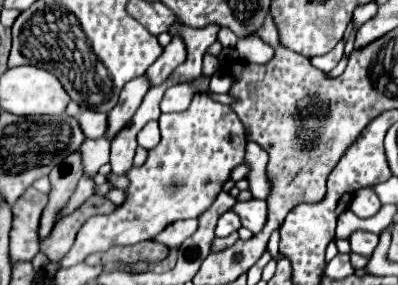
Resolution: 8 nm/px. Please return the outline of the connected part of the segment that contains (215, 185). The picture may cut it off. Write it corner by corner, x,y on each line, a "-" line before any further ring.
196,93
190,107
182,113
168,113
160,115
160,143
148,151
148,159
140,167
128,169
128,189
126,199
122,205
116,207
116,211
108,215
94,215
90,217
82,229
76,235
76,241
68,255
60,261
62,267
78,265
86,259
86,255
96,251
106,251
114,245
136,245
140,241
154,239
160,231
164,231
168,225
180,221
180,219
192,219
200,217
216,199
216,195
222,191
222,185
230,179
230,173
234,167
244,163
244,151
242,143
246,147
244,139
244,125
240,123
238,115
232,111
230,105
222,105
218,101
212,101
206,93

